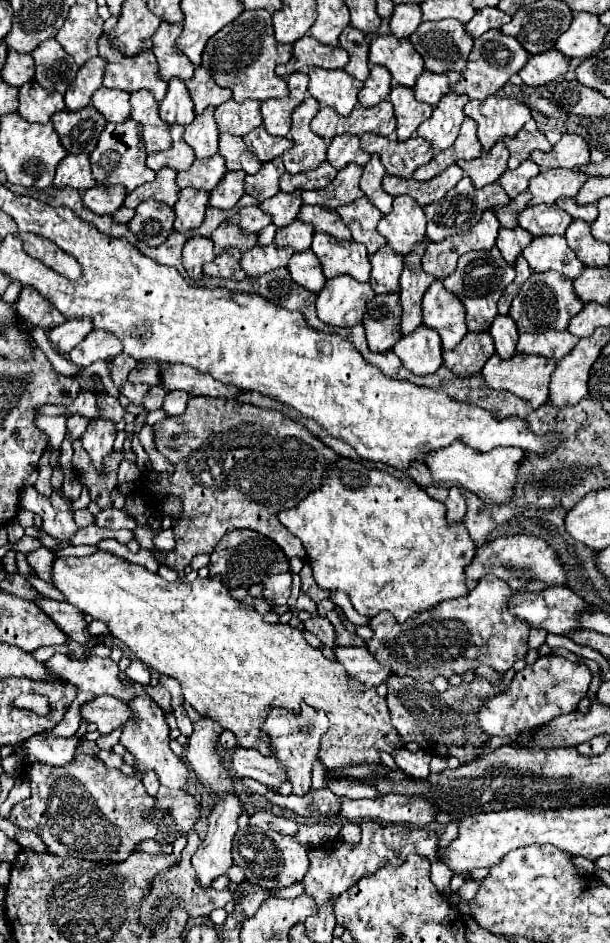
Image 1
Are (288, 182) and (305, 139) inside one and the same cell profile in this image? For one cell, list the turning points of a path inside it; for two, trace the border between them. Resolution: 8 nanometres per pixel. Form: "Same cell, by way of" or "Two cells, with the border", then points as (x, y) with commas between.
Two cells, with the border (286, 172), (292, 175), (305, 173), (306, 171), (316, 169), (316, 167), (319, 167), (327, 160)

